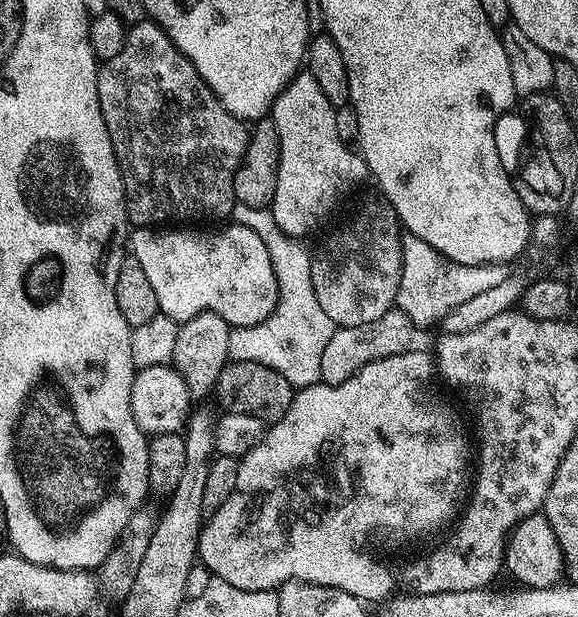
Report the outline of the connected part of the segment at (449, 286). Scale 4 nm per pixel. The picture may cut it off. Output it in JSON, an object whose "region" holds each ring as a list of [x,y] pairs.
{"region":[[[406,235],[402,241],[402,252],[404,266],[401,268],[399,278],[396,307],[405,312],[409,321],[418,329],[429,328],[432,324],[440,325],[445,316],[451,314],[451,310],[455,310],[455,306],[463,306],[463,302],[475,298],[482,290],[491,290],[491,286],[499,286],[499,282],[503,282],[507,275],[504,263],[464,264],[455,262],[439,254],[439,250],[427,246],[427,242],[423,242],[423,238],[418,236]]]}

